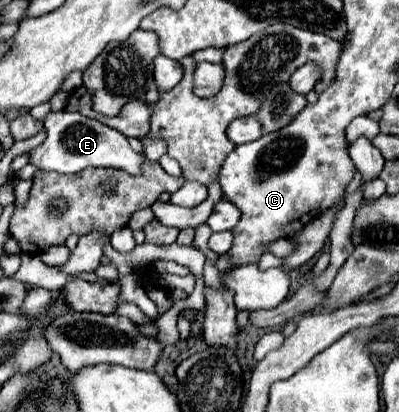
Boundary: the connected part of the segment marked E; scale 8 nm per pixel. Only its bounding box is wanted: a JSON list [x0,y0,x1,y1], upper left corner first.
[29,111,143,175]

